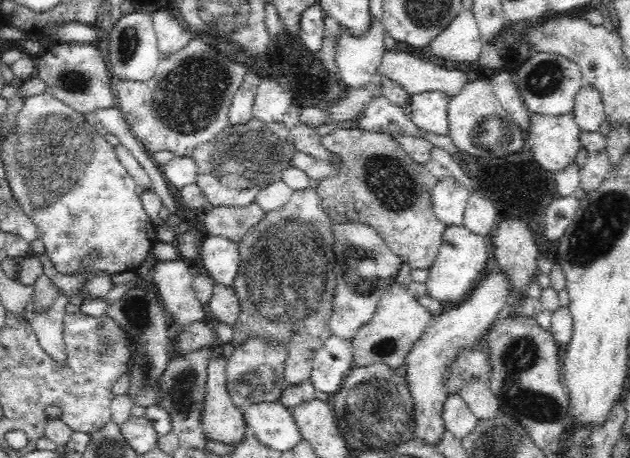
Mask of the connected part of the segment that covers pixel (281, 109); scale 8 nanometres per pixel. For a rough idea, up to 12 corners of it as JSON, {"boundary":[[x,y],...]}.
{"boundary":[[274,80],[258,86],[253,118],[282,123],[290,94]]}

